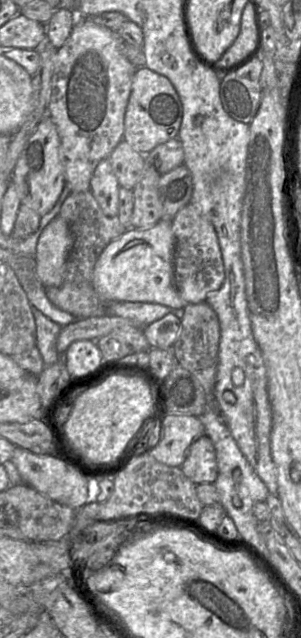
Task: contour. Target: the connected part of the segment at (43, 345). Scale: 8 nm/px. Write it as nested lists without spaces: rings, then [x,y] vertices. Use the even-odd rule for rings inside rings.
[[[32,307],[32,312],[36,324],[36,346],[44,365],[51,366],[62,358],[56,348],[57,338],[62,327],[34,307]]]

